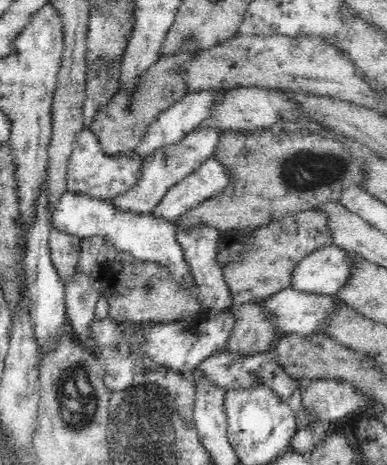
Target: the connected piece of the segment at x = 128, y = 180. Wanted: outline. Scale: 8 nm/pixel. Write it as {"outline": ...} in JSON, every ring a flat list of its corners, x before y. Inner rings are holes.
{"outline":[[84,127,81,133,78,133,73,153,71,154,69,165,67,168,67,192,85,194,100,200,114,200,116,197,130,192,138,184,138,179,142,176,143,161,134,150,126,151,118,157,116,155,108,155,99,143,98,137,88,128]]}

